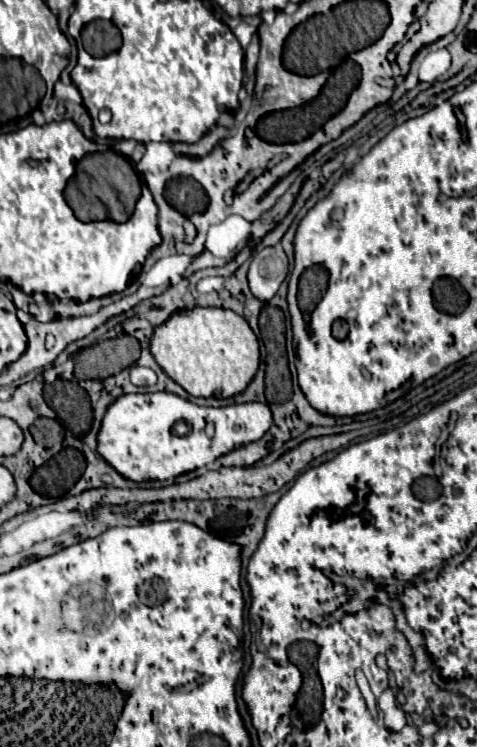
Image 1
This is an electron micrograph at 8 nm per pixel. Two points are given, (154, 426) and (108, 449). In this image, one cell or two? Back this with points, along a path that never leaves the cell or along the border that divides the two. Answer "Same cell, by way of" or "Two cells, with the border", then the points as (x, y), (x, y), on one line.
Same cell, by way of (135, 438), (109, 449)

